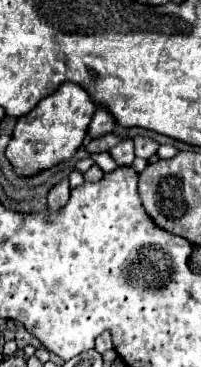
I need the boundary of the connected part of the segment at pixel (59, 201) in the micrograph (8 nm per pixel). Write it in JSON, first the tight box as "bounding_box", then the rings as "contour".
{"bounding_box":[48,180,70,212],"contour":[[[62,180],[60,184],[56,184],[50,194],[48,194],[48,208],[52,212],[58,212],[60,208],[64,208],[64,204],[70,198],[70,188],[68,188],[68,180]]]}

